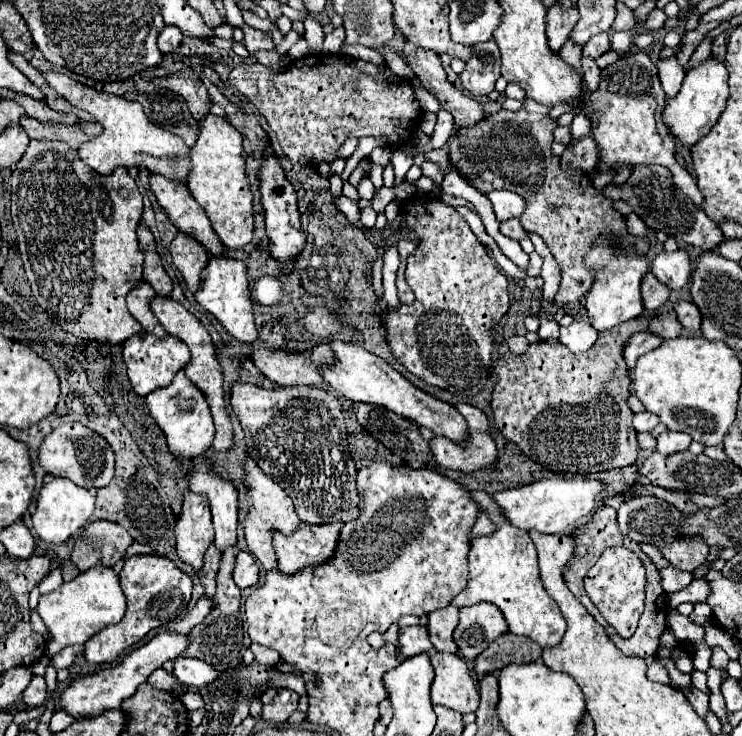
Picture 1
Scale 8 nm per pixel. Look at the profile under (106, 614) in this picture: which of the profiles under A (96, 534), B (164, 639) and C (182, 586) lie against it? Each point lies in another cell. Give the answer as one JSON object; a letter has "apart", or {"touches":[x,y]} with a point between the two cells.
{"A":{"touches":[97,565]},"B":"apart","C":{"touches":[122,616]}}

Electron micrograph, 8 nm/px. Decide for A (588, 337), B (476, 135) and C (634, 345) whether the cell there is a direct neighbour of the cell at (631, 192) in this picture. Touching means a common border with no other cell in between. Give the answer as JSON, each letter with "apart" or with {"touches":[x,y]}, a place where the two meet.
{"A":"apart","B":{"touches":[607,197]},"C":"apart"}

